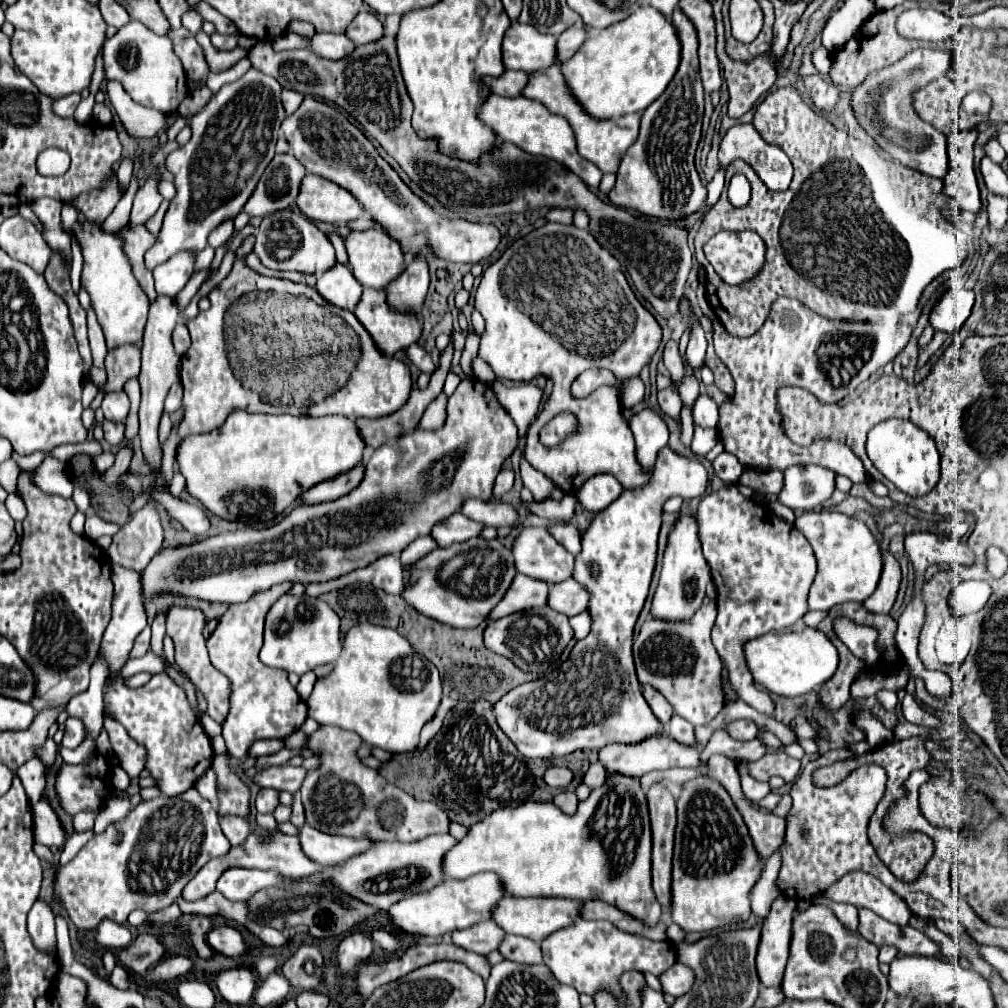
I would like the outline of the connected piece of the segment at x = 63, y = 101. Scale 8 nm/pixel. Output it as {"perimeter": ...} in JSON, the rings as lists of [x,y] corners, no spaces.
{"perimeter":[[[69,94],[65,98],[57,98],[53,102],[53,112],[57,112],[57,116],[61,116],[61,114],[73,116],[79,102],[81,102],[81,94]]]}

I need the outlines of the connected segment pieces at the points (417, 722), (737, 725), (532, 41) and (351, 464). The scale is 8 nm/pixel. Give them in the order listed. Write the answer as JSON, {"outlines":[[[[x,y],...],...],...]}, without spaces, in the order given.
{"outlines":[[[[359,623],[347,632],[341,656],[329,676],[315,682],[307,700],[309,716],[319,724],[339,726],[357,732],[363,742],[383,748],[391,754],[411,752],[417,748],[419,732],[433,718],[441,700],[441,678],[437,668],[429,664],[429,678],[419,692],[401,692],[389,682],[389,664],[409,656],[411,644],[393,628]]],[[[737,720],[727,726],[727,732],[735,740],[753,740],[757,738],[757,724],[753,720]]],[[[513,22],[503,40],[503,64],[507,70],[547,70],[557,64],[555,36],[541,34],[529,24]]],[[[235,410],[229,414],[227,422],[209,434],[189,436],[181,442],[177,452],[177,464],[181,474],[187,480],[187,490],[191,496],[199,498],[203,506],[225,518],[225,520],[243,520],[247,524],[263,524],[271,522],[299,498],[301,492],[311,486],[349,472],[363,460],[365,442],[357,430],[353,418],[347,416],[269,416],[269,414],[247,414],[243,410]]]]}

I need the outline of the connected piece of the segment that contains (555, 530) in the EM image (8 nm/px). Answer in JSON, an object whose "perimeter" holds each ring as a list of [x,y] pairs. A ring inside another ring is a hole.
{"perimeter":[[[551,524],[549,532],[559,540],[559,544],[563,544],[571,554],[579,554],[581,552],[581,538],[579,532],[575,530],[575,526],[571,524]]]}

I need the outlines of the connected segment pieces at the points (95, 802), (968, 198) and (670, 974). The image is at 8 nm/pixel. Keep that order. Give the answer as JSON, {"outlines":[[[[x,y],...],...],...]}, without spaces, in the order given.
{"outlines":[[[[93,754],[91,760],[69,766],[63,764],[57,776],[57,790],[61,796],[61,804],[69,814],[77,814],[85,808],[99,812],[99,804],[105,794],[109,794],[111,772],[109,766],[101,762],[99,754]]],[[[961,130],[949,136],[949,172],[943,178],[943,194],[955,198],[963,210],[979,212],[979,188],[973,168],[977,130]]],[[[677,962],[673,968],[669,968],[667,972],[663,972],[659,976],[661,984],[663,984],[663,992],[665,994],[673,994],[675,998],[677,996],[683,996],[685,992],[689,992],[689,988],[693,986],[693,970],[681,962]]]]}

